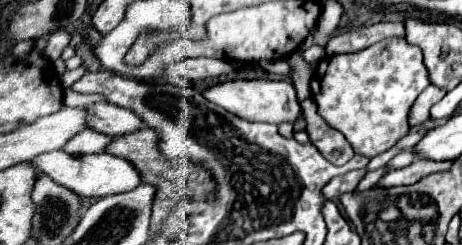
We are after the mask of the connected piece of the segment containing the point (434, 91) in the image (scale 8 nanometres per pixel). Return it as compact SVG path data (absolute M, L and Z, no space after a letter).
M429 86L417 100L415 100L415 106L411 110L411 124L419 124L421 120L427 120L429 118L429 108L439 102L445 94L437 88L437 86Z

